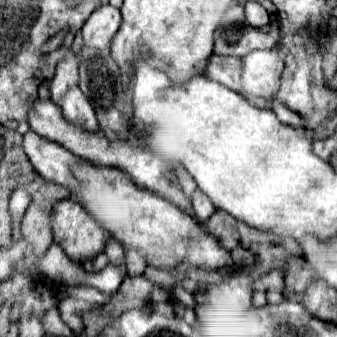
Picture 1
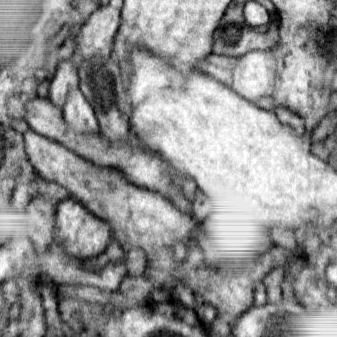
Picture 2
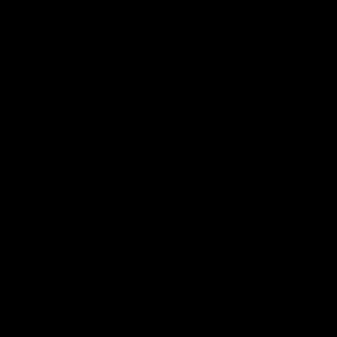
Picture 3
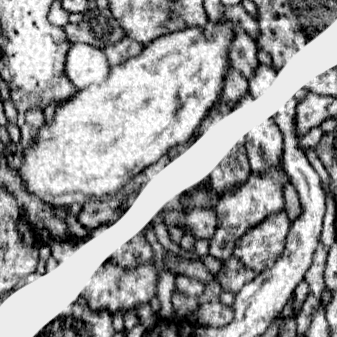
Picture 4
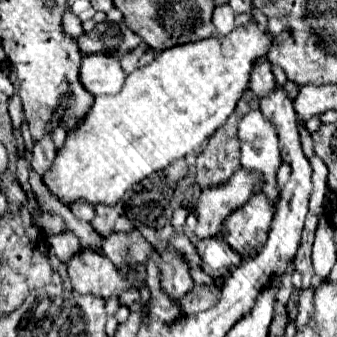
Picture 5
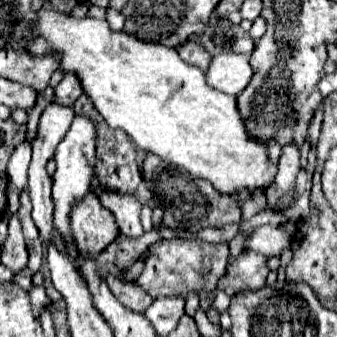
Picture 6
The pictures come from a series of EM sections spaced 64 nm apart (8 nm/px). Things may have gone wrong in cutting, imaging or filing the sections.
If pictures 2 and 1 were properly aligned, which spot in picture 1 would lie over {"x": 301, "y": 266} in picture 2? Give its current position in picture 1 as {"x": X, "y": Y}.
{"x": 301, "y": 266}

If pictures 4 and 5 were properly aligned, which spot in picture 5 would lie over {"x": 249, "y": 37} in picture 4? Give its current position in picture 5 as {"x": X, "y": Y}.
{"x": 262, "y": 52}

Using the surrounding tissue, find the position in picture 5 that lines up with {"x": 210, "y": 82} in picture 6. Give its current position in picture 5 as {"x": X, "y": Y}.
{"x": 126, "y": 82}

